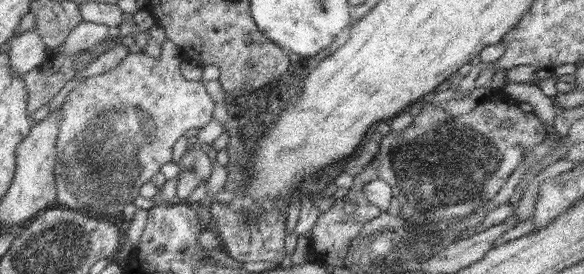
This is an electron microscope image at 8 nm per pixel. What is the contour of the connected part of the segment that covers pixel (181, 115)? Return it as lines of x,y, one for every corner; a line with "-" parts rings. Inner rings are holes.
169,40
160,45
158,57
142,52
127,53
114,68
78,79
63,92
53,167
56,206
82,211
88,217
118,218
123,206
138,195
139,187
149,182
162,164
171,161
171,147
175,140
189,128
200,129
212,120
215,102
211,94
203,83
186,80
179,72
179,63
183,59
180,49

